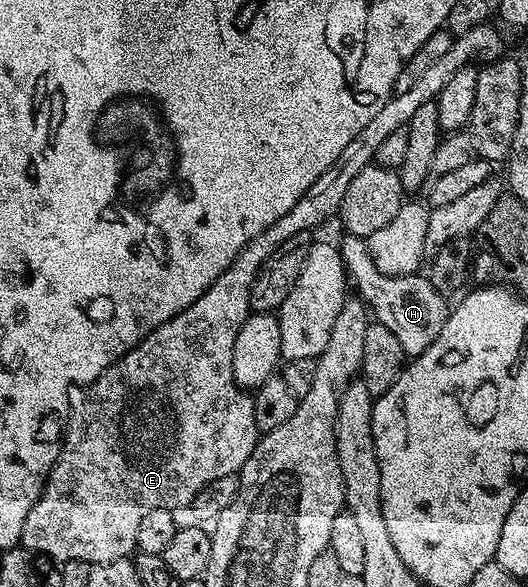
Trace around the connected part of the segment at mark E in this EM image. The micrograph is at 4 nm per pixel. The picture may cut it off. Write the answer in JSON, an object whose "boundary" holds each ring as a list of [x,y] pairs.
{"boundary":[[[491,23],[475,25],[469,31],[458,34],[455,37],[453,47],[449,47],[449,52],[445,55],[435,58],[433,63],[429,63],[428,69],[421,74],[421,79],[417,79],[417,83],[413,83],[413,87],[409,87],[409,91],[401,91],[392,95],[385,103],[385,107],[381,107],[381,111],[377,111],[377,115],[373,115],[373,119],[369,119],[369,123],[365,123],[365,128],[361,130],[361,135],[357,135],[357,139],[353,139],[353,143],[349,143],[349,147],[345,147],[345,151],[341,151],[341,155],[337,159],[337,163],[333,163],[333,167],[329,167],[329,171],[325,171],[325,175],[321,175],[313,183],[313,187],[309,187],[309,191],[305,191],[305,195],[301,195],[301,199],[297,199],[297,203],[293,203],[293,207],[289,211],[285,211],[285,215],[281,215],[281,219],[277,219],[277,223],[273,223],[265,231],[261,231],[261,235],[257,235],[247,244],[247,246],[235,256],[233,263],[227,268],[222,275],[218,277],[213,284],[201,295],[201,299],[197,299],[197,303],[193,303],[189,307],[185,307],[185,311],[181,311],[173,319],[169,319],[165,323],[161,323],[161,327],[157,327],[144,337],[139,344],[134,345],[128,353],[123,354],[119,360],[112,363],[106,371],[101,374],[95,381],[86,387],[75,387],[71,390],[71,411],[67,414],[67,424],[63,430],[63,446],[57,455],[57,463],[49,471],[45,487],[41,491],[39,501],[33,507],[33,511],[29,511],[29,515],[23,524],[23,536],[21,538],[22,548],[30,549],[32,554],[39,555],[44,553],[47,557],[52,557],[56,563],[65,561],[85,561],[88,565],[104,565],[106,561],[122,561],[130,558],[136,552],[135,540],[137,539],[137,523],[141,523],[141,519],[145,519],[145,515],[149,515],[149,511],[157,511],[158,509],[178,510],[178,505],[187,505],[206,485],[211,485],[214,481],[223,481],[227,476],[238,474],[242,469],[243,464],[249,459],[249,455],[255,449],[255,444],[259,442],[261,431],[255,422],[255,399],[248,390],[241,388],[233,379],[233,343],[237,339],[237,335],[241,331],[241,327],[245,323],[245,319],[252,312],[251,307],[251,288],[255,282],[255,276],[259,274],[259,269],[268,261],[271,256],[279,250],[281,243],[285,243],[289,239],[293,239],[293,235],[298,233],[306,233],[315,231],[318,225],[326,223],[330,217],[334,218],[338,214],[341,207],[341,199],[345,199],[345,191],[349,188],[349,183],[353,183],[353,178],[359,174],[367,165],[374,162],[377,155],[377,147],[381,147],[382,141],[389,135],[393,135],[393,131],[398,129],[406,129],[409,119],[413,119],[413,115],[424,103],[434,101],[438,97],[439,92],[445,87],[445,83],[449,83],[449,79],[453,79],[453,75],[457,75],[457,71],[461,71],[461,67],[472,63],[490,63],[498,61],[504,56],[503,37],[497,30],[491,26]]]}

